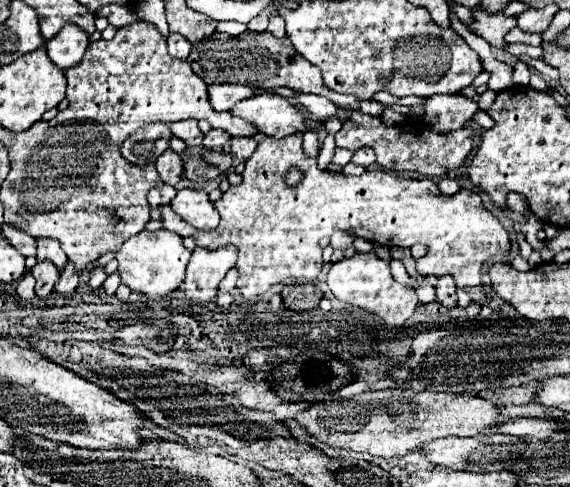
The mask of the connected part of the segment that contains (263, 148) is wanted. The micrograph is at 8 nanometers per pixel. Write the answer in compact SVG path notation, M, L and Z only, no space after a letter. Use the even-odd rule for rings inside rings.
M293 134L287 138L265 138L257 144L255 152L245 162L247 170L243 182L239 186L231 186L217 200L217 212L221 214L221 224L213 232L201 232L185 224L173 208L159 208L163 212L163 224L167 230L177 232L179 236L195 238L195 244L207 250L217 250L227 244L233 244L239 252L237 260L237 286L243 298L249 302L259 294L267 292L273 284L305 284L323 268L323 248L319 240L331 236L335 230L345 230L351 236L381 244L381 246L413 246L417 242L427 246L427 254L417 260L417 272L421 276L453 276L457 288L471 288L481 284L481 270L487 260L495 254L509 254L511 240L507 230L499 224L499 220L487 212L481 204L479 194L469 190L459 190L453 196L443 196L433 180L415 180L415 178L399 178L385 170L367 170L361 176L347 176L341 172L319 170L317 158L309 158L303 154L303 134ZM287 168L301 168L305 178L297 186L285 184Z

